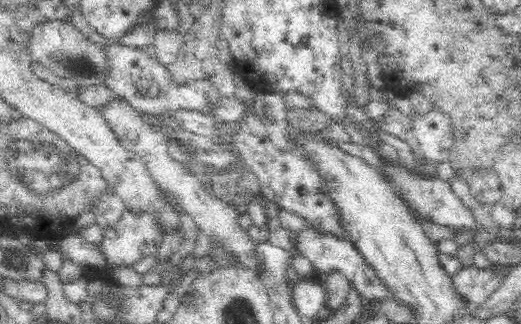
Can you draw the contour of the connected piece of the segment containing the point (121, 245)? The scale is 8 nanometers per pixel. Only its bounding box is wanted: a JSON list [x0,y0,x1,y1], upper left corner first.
[103,212,162,267]

